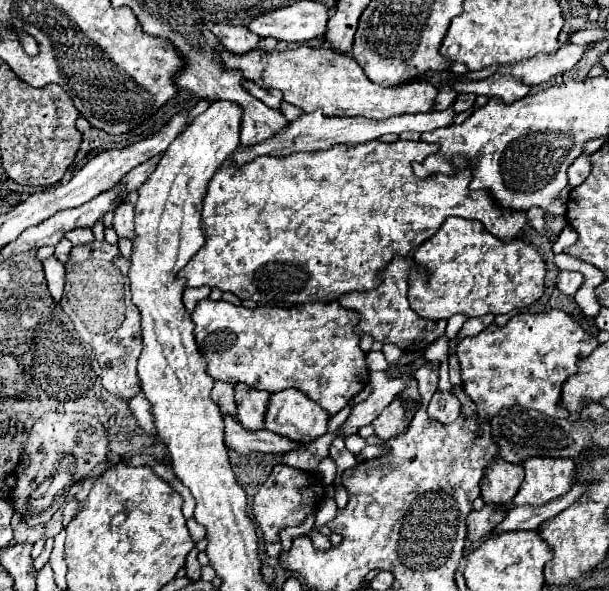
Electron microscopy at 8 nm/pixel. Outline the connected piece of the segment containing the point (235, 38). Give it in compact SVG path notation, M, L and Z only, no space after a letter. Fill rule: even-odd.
M219 23L215 24L211 30L221 40L221 44L231 52L245 54L247 50L259 48L259 38L255 38L255 34L251 34L245 26Z

